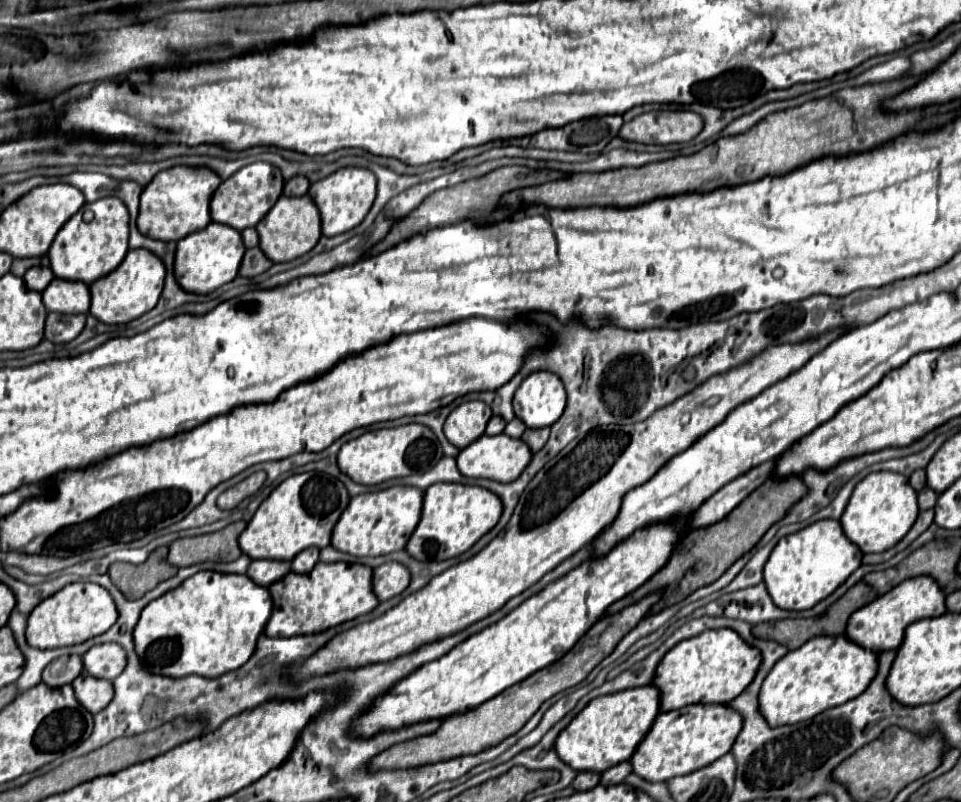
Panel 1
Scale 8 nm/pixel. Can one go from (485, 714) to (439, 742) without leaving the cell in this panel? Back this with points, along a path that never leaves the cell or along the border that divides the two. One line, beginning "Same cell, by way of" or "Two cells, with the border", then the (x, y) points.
Same cell, by way of (463, 732)

